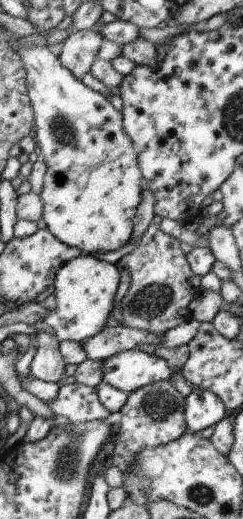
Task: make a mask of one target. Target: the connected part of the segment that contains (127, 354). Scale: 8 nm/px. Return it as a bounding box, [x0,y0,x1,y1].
[103,349,174,394]

